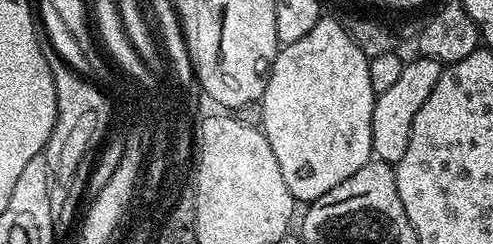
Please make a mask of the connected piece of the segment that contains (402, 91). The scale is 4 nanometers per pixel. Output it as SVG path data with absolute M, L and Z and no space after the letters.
M413 56L414 59L405 60L402 75L387 91L377 93L374 103L374 115L370 127L370 139L375 160L384 161L390 166L397 166L406 155L406 147L410 147L410 135L414 127L414 117L422 105L434 91L434 83L438 83L441 62L429 57Z

